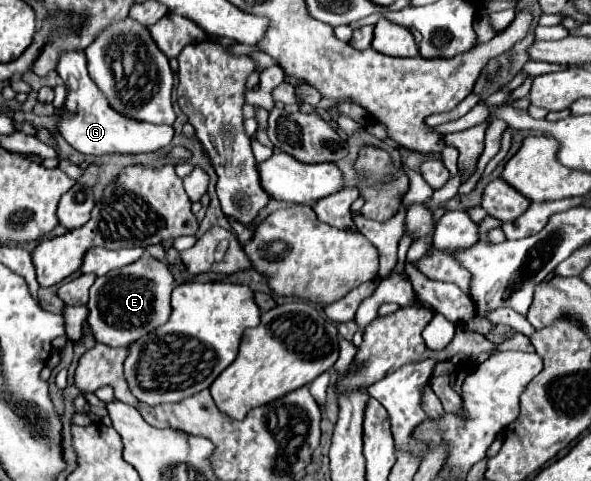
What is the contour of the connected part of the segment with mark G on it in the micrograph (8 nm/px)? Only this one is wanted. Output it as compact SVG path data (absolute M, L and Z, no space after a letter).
M67 51L59 55L57 69L59 77L67 85L67 99L61 109L55 109L57 131L59 135L79 153L83 155L109 155L109 153L147 153L163 149L171 143L171 127L169 125L153 125L127 119L113 111L91 81L87 73L87 59L83 51Z

